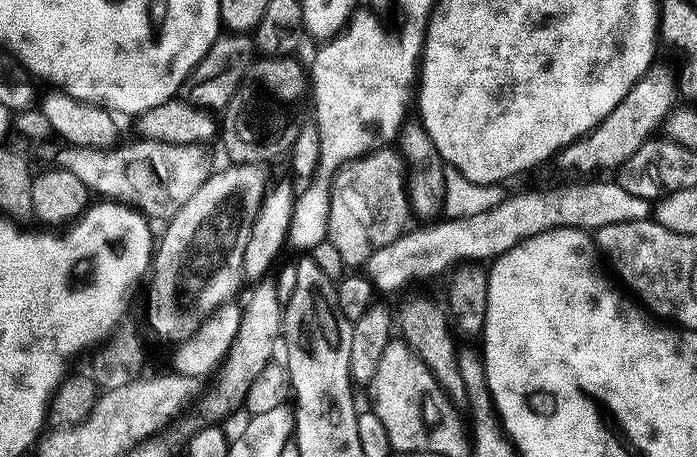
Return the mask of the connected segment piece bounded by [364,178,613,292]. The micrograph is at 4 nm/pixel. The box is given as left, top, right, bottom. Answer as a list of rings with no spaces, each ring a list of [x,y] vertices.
[[[611,179],[596,180],[593,184],[574,184],[564,188],[552,188],[538,192],[509,195],[496,207],[470,218],[446,218],[436,223],[420,226],[418,230],[405,231],[390,246],[376,250],[364,265],[364,274],[377,290],[392,292],[404,287],[413,277],[422,278],[436,274],[447,266],[461,262],[484,262],[508,252],[514,245],[546,229],[583,228],[595,230],[612,223],[606,220],[606,208],[600,208],[600,200],[606,200],[606,190],[612,190]]]

